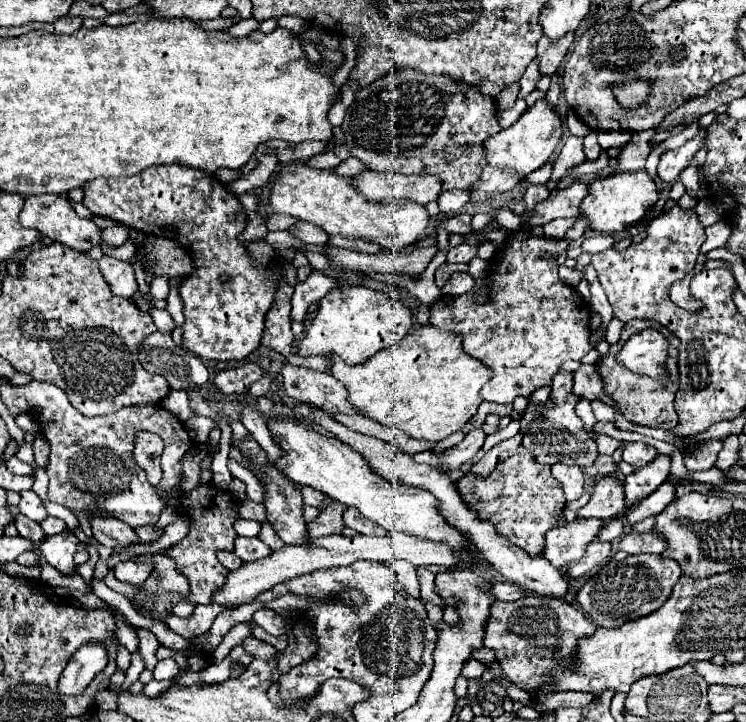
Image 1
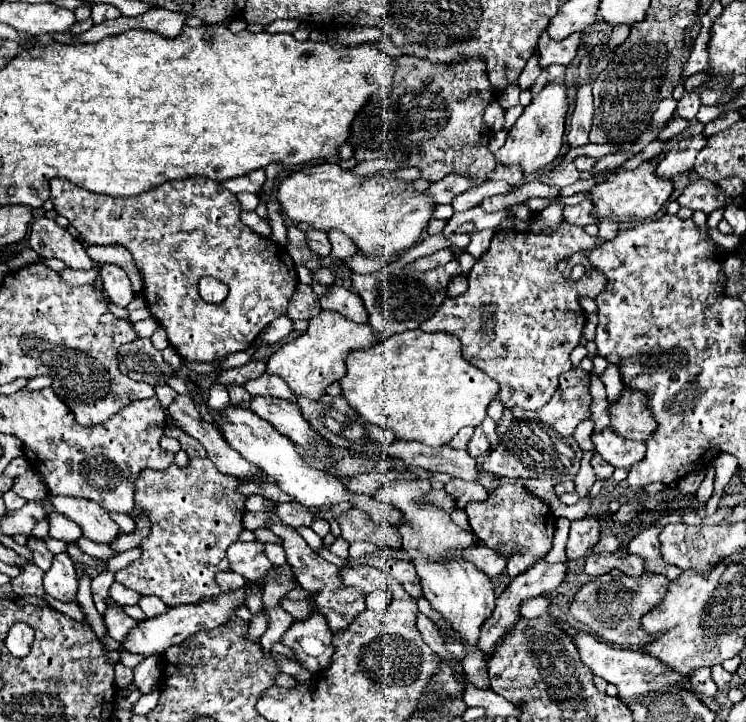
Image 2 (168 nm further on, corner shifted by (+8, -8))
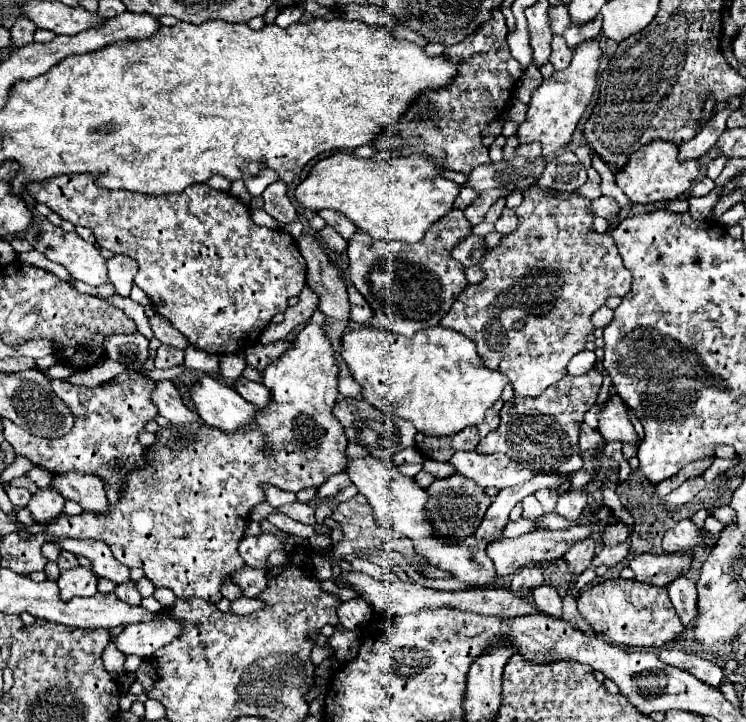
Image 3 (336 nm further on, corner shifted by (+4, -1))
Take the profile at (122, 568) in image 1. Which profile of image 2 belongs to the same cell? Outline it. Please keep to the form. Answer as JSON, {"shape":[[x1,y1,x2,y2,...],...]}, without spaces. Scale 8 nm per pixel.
{"shape":[[114,581,112,587,110,587,110,597,112,597,118,605,138,605,138,601,140,601,142,595]]}

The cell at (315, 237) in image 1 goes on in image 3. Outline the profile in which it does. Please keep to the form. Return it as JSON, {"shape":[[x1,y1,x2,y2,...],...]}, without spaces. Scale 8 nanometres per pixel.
{"shape":[[326,226,322,232,318,232,318,236,326,244,326,248,330,248,332,252,342,252,346,248,346,244,348,244,332,226]]}

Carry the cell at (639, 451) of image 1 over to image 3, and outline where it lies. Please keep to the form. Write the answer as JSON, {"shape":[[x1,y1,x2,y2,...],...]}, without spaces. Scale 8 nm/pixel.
{"shape":[[616,394,598,418,598,432,606,442,622,442,622,444,638,444,638,434,626,414,626,406,622,398]]}

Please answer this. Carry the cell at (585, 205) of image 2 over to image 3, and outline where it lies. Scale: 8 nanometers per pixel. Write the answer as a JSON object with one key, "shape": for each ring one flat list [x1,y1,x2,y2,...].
{"shape":[[600,196,600,198,592,200,592,214,594,214,594,216,602,216,602,218,610,220,616,212,618,212,618,204,616,204,612,198]]}

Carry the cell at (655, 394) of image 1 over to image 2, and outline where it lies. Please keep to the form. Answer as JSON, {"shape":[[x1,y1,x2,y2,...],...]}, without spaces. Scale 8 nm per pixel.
{"shape":[[624,387,620,401,610,405,610,425,620,437,646,441,652,431,656,431,656,421,648,409,648,397]]}

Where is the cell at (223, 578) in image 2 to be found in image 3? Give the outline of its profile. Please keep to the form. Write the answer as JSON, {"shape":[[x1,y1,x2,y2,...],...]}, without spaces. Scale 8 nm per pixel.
{"shape":[[226,576,224,582,222,582,222,596,226,596,232,602,232,600,236,600,236,598,242,596,242,588,238,584,234,584,230,576]]}

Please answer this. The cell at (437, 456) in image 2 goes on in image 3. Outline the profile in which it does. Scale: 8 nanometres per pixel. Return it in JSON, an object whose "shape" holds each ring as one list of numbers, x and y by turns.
{"shape":[[454,452,450,464,458,474,476,482,480,488,508,488,526,482,536,474,504,454,480,456,478,452]]}

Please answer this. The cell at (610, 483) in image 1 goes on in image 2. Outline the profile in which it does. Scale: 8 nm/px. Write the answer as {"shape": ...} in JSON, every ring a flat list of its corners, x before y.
{"shape":[[594,517,576,519,572,521,572,529,566,545,566,557,570,561,578,561,580,557,588,555,598,541,600,541,600,521]]}

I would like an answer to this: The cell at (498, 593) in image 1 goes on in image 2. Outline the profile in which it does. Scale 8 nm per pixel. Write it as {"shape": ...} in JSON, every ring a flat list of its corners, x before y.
{"shape":[[532,597,520,605,520,611,524,617,536,619,548,615,548,607,550,607,550,597]]}

